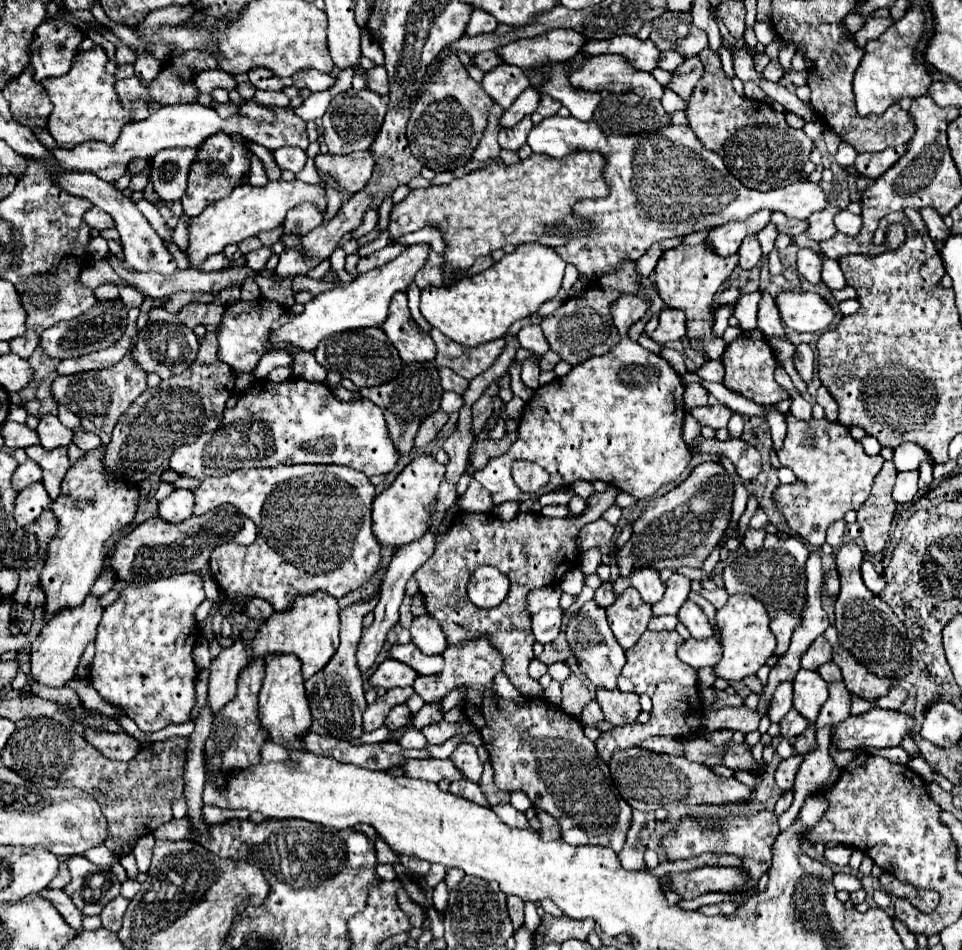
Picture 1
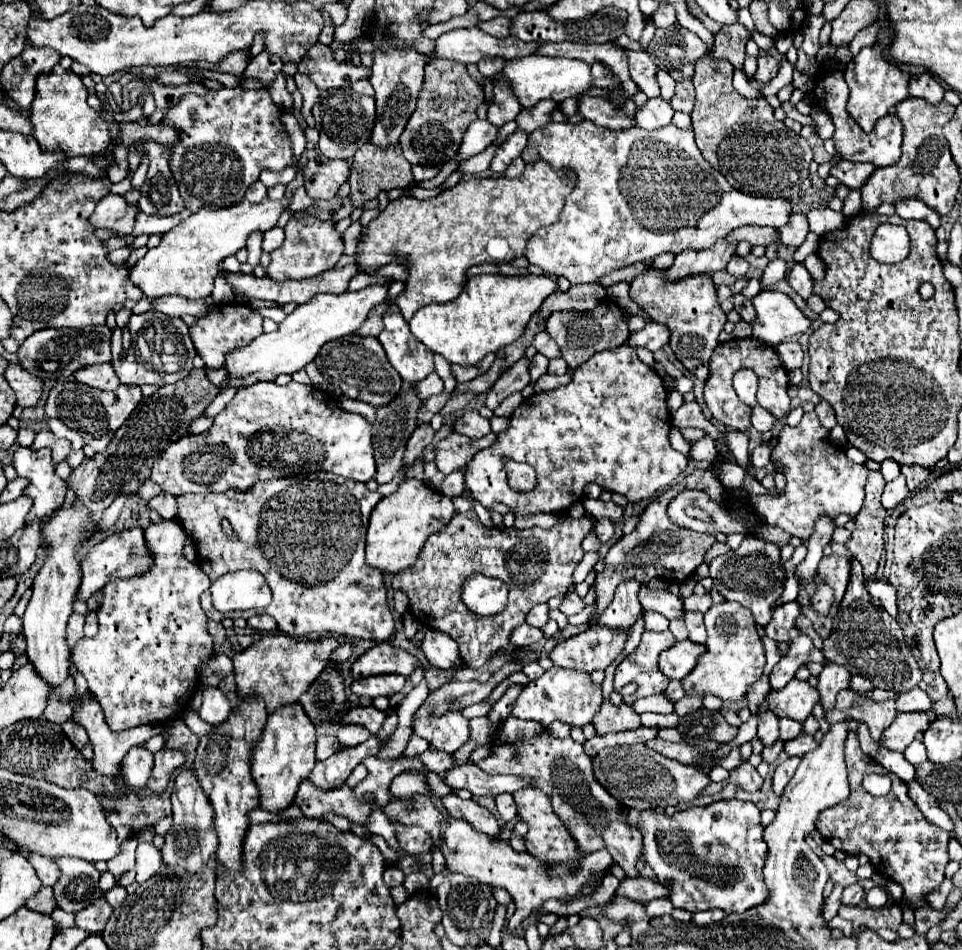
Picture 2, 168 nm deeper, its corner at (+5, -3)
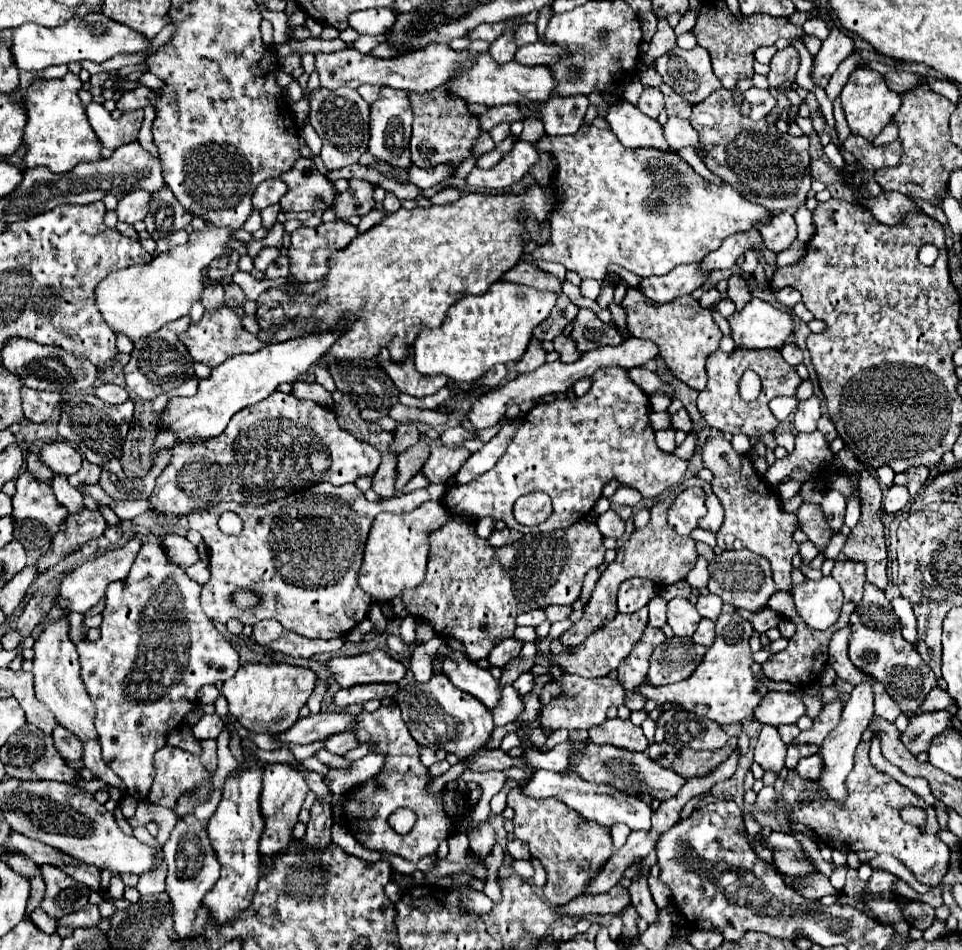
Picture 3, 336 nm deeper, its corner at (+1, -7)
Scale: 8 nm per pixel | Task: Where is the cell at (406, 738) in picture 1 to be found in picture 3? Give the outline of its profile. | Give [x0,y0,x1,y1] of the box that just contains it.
[419,747,445,767]

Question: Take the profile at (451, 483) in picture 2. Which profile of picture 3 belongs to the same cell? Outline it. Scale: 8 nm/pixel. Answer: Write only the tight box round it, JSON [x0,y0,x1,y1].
[455,421,519,485]

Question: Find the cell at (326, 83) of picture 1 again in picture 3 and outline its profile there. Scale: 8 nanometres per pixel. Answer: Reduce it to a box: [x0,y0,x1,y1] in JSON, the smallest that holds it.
[315,41,487,91]

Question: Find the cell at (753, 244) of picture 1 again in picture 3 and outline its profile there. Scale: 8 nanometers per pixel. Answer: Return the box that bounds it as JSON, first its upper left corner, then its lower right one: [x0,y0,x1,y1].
[727,275,751,311]

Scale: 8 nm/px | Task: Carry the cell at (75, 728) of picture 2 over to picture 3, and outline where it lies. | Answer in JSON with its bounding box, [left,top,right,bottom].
[53,725,83,763]

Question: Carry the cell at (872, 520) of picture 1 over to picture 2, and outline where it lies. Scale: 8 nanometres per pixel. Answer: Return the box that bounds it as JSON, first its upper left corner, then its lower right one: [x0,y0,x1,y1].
[845,471,885,581]

